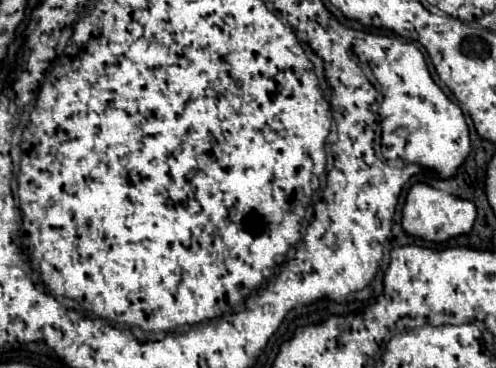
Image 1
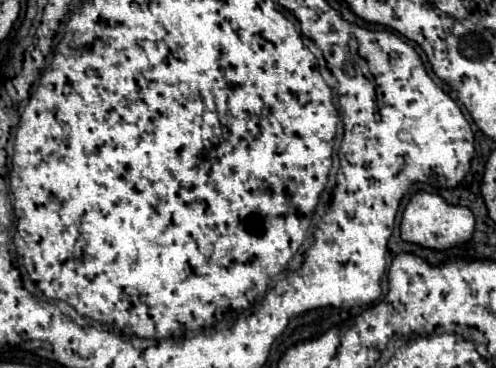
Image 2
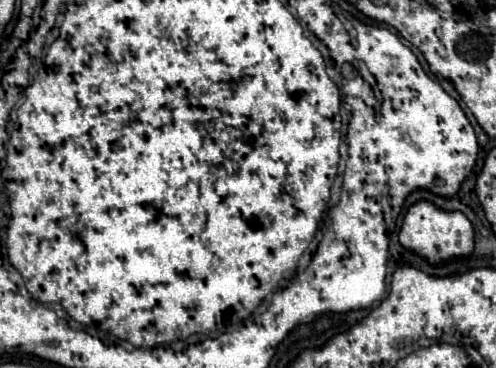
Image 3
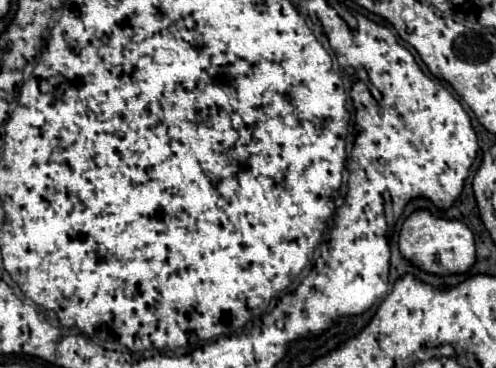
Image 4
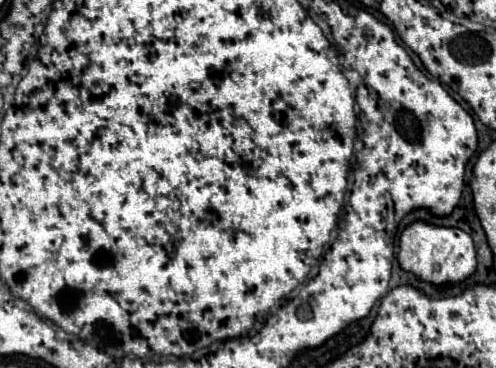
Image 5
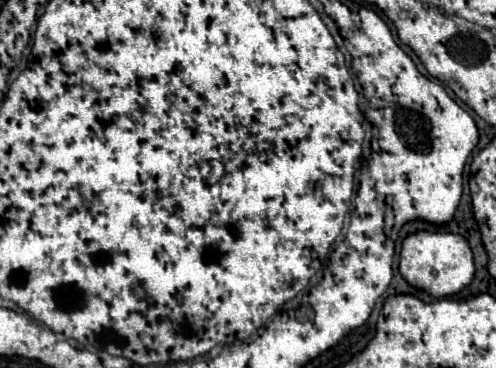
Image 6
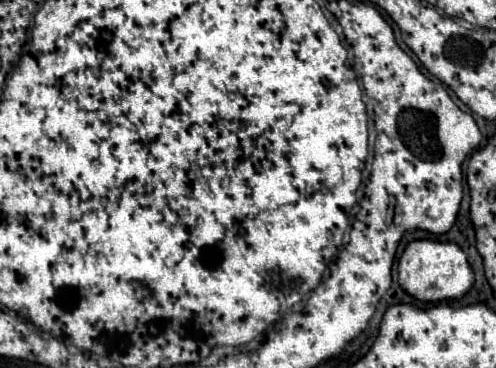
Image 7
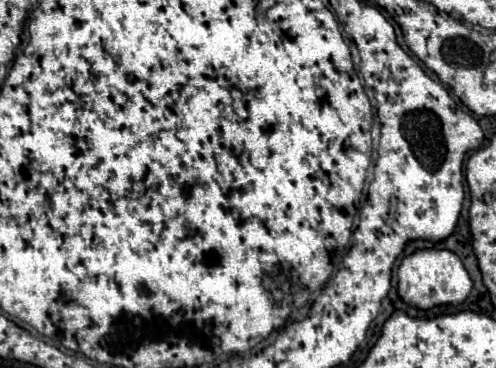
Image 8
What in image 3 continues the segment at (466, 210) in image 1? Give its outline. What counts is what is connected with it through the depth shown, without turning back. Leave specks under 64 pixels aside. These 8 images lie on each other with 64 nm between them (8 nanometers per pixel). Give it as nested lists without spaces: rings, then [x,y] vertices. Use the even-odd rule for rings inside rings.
[[[426,200],[410,206],[398,238],[406,250],[426,258],[432,266],[440,266],[444,260],[452,258],[470,258],[474,250],[474,230],[470,220],[462,212],[444,212]]]

